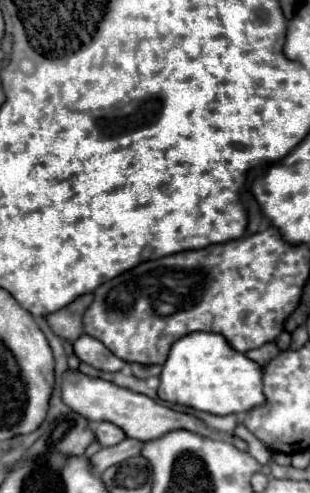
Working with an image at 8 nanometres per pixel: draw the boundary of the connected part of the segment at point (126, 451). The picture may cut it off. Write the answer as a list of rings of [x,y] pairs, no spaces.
[[[124,439],[122,443],[114,445],[114,447],[104,447],[90,457],[90,469],[92,469],[94,475],[100,475],[108,467],[122,463],[122,461],[130,459],[132,455],[136,457],[140,453],[140,447],[142,447],[142,443],[136,441],[136,439]]]

